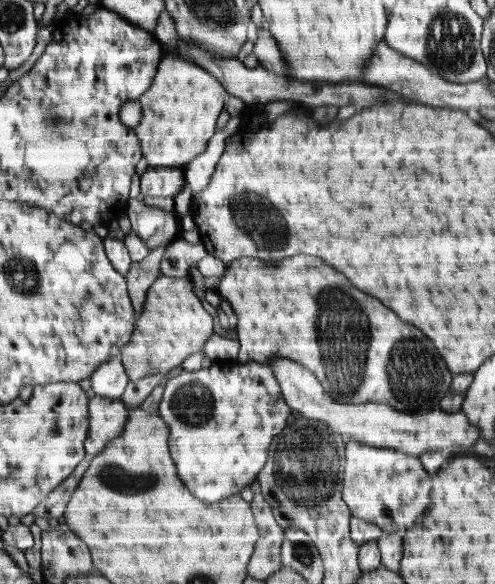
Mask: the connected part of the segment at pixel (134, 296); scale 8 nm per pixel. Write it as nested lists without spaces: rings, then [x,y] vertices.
[[[164,244],[151,248],[143,260],[133,262],[131,269],[128,270],[127,290],[130,292],[132,307],[136,311],[136,319],[140,317],[140,312],[143,310],[148,290],[161,275],[160,261],[164,257],[166,247],[167,245]]]

